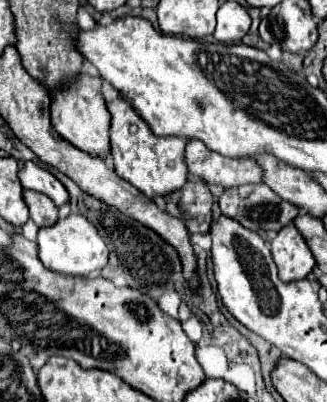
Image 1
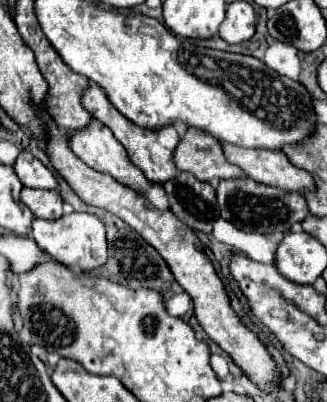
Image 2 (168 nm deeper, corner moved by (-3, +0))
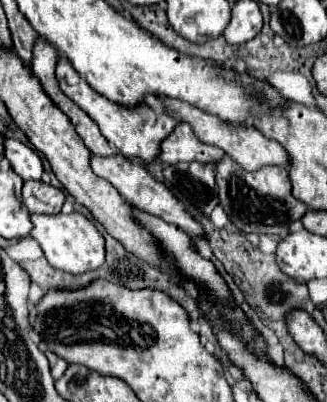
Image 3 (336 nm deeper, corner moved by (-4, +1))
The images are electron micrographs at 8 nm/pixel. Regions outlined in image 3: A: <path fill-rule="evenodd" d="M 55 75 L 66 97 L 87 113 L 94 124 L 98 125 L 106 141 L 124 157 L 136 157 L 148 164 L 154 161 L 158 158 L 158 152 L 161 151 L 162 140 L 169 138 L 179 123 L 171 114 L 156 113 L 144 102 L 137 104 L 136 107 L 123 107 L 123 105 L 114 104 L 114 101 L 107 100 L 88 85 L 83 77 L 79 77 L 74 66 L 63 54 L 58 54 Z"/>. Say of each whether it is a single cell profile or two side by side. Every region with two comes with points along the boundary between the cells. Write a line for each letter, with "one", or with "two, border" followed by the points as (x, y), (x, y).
A: one

